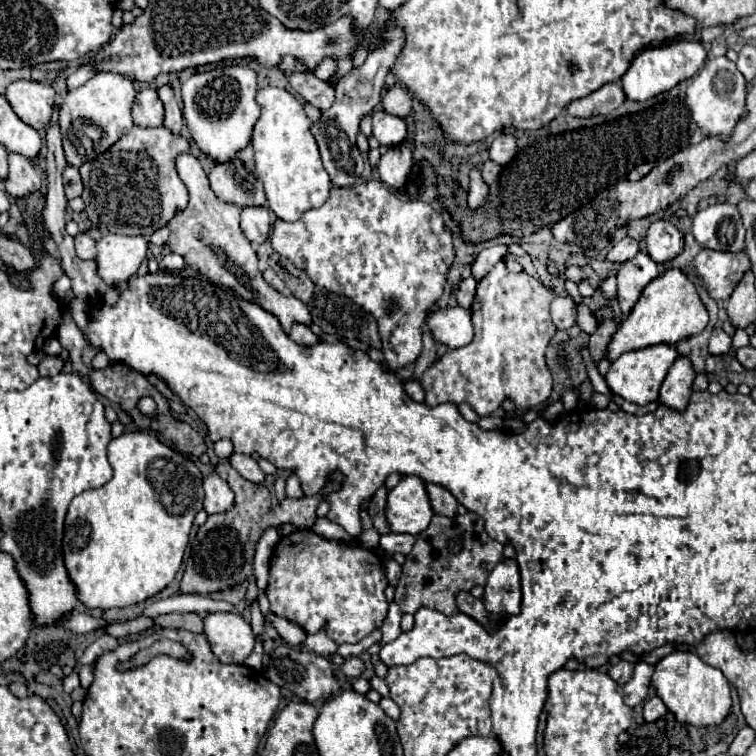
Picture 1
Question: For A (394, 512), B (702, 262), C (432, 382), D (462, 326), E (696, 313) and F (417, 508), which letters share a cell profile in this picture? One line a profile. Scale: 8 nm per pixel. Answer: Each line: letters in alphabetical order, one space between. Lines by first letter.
A F
B
C
D
E

